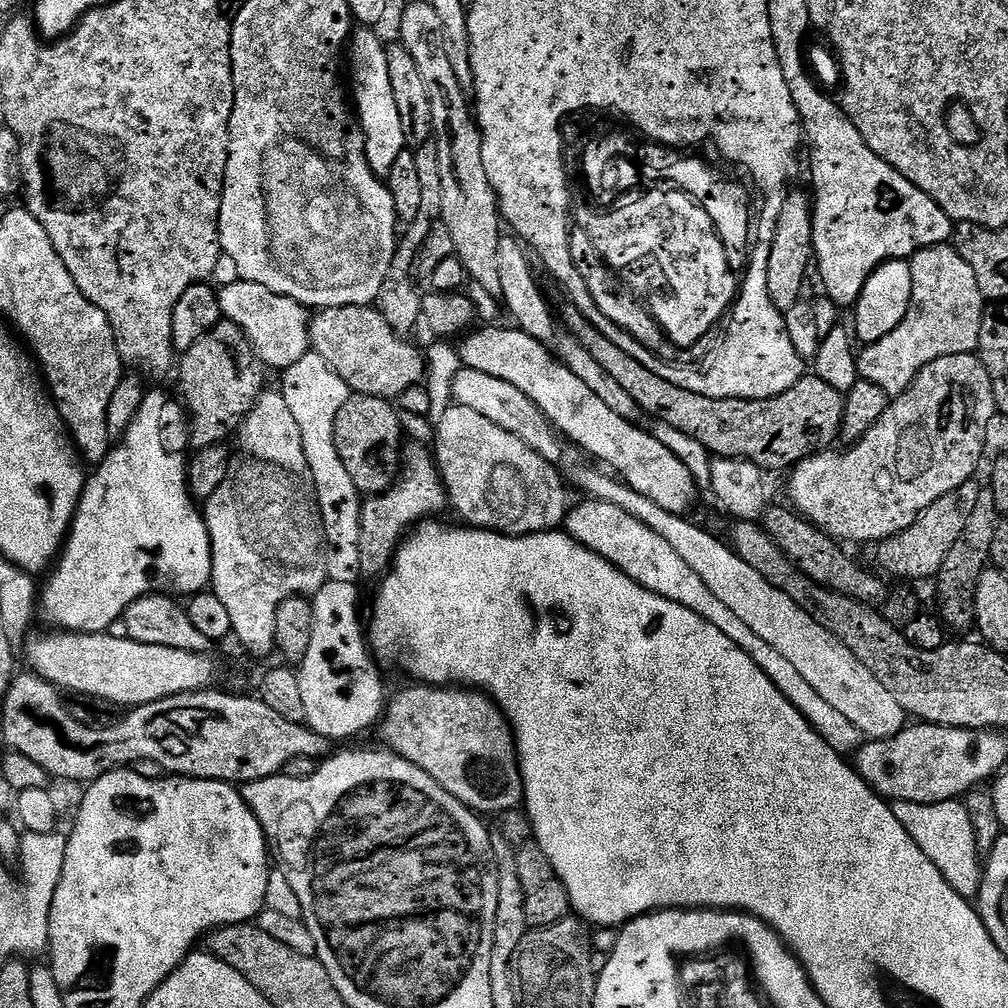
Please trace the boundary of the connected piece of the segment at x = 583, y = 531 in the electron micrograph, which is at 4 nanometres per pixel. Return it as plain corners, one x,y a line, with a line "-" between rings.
584,498
581,501
581,504
577,508
575,505
566,517
568,535
573,536
582,546
594,550
594,554
606,558
606,562
634,578
634,582
646,586
646,590
662,594
662,598
670,598
686,606
686,610
694,610
694,614
706,618
710,626
718,626
718,630
722,630
722,634
726,634
730,642
742,646
742,650
746,650
746,654
754,658
762,674
766,674
766,678
770,678
770,682
774,682
774,686
782,690
790,706
794,706
794,710
798,710
802,718
810,722
814,731
834,751
841,754
855,753
862,743
858,726
854,726
854,722
850,722
839,710
834,710
830,702
824,701
822,694
818,694
818,690
814,690
814,686
810,686
810,682
806,682
806,678
802,678
797,668
788,659
782,658
782,654
778,654
774,646
766,646
766,642
755,636
750,626
746,626
746,622
738,622
738,617
723,602
718,602
714,594
710,594
706,582
702,582
702,578
698,578
698,574
694,574
694,570
690,570
690,566
686,566
686,562
677,557
678,553
674,551
674,546
670,546
670,542
666,542
662,534
654,534
650,526
638,522
634,514
618,510
618,506
610,506
610,502
591,498

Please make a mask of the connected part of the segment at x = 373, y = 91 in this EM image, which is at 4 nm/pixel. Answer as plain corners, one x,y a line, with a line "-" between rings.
368,26
353,31
350,37
350,52
352,48
352,84
356,87
356,100
354,96
354,112
358,117
358,123
364,134
364,145
370,166
374,174
381,178
387,178
391,173
391,167
397,161
398,156
406,149
404,131
402,130
402,117
398,115
398,105
394,103
394,89
390,86
390,66
388,65
388,49
385,41
380,41
375,36
373,29

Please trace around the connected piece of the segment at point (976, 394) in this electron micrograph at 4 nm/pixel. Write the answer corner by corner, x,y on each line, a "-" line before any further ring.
967,352
966,354
950,354
946,358
938,358
934,362
927,364
908,389
895,397
889,403
888,409
874,422
874,426
860,440
855,441
845,452
837,450
825,450
817,452
815,456
808,456
801,464
791,469
792,481
788,484
788,496
791,507
799,512
804,519
809,520
815,528
821,528
828,536
837,542
848,544
872,544
875,545
881,540
889,540
891,536
897,536
904,532
921,516
927,508
934,506
938,498
950,494
950,490
958,490
967,480
973,479
980,468
980,459
984,453
984,443
986,442
986,426
990,418
997,415
996,403
994,402
994,390
990,382
990,374
986,374
986,366
982,366
979,355

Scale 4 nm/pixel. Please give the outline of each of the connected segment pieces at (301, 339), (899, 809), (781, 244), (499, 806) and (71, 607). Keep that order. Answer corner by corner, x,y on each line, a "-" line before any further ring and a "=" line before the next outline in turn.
242,279
223,285
219,293
223,319
234,321
242,329
265,369
289,368
309,352
312,342
308,333
310,312
294,298
279,296
274,290
266,290
266,286
=
959,799
938,802
937,804
915,804
914,802
895,801
892,804
892,813
898,822
918,842
918,850
938,866
942,878
950,882
950,886
964,897
965,900
972,902
980,894
980,878
982,875
982,853
976,848
974,838
974,826
970,822
967,810
=
789,191
786,202
782,204
782,215
778,217
778,230
774,230
774,242
770,246
766,286
770,289
773,306
783,313
788,313
795,304
800,302
798,290
801,289
802,282
809,278
810,269
814,264
812,251
814,204
809,193
805,192
=
412,686
416,688
404,688
396,697
387,701
384,715
378,725
378,733
380,732
379,743
383,745
389,752
396,752
402,758
406,758
406,762
414,762
414,766
418,766
418,770
426,770
426,774
430,774
430,778
434,778
434,782
438,782
438,786
442,786
442,790
446,790
446,794
450,794
454,798
458,798
458,802
462,802
466,807
471,808
477,814
485,814
484,812
493,812
499,814
510,810
511,808
520,808
524,799
524,779
520,773
520,756
516,752
516,735
512,733
512,725
504,717
504,711
492,701
492,697
479,691
473,690
467,686
=
149,391
145,395
142,406
130,422
127,431
122,439
109,451
108,456
100,464
95,465
96,472
87,477
84,493
80,499
79,506
76,507
76,517
68,529
68,539
64,541
64,547
51,569
49,578
42,584
42,591
38,596
38,604
42,609
42,616
52,623
57,629
66,632
102,632
107,633
112,623
119,621
124,612
135,600
140,600
144,596
153,594
163,594
173,598
191,598
198,592
205,591
212,582
212,547
210,546
210,534
204,521
203,511
194,503
193,496
189,492
188,467
189,457
184,457
184,447
187,449
190,444
190,436
187,431
180,432
180,423
185,423
186,416
179,407
168,404
168,400
160,392

